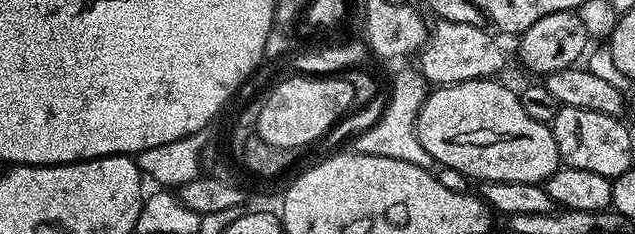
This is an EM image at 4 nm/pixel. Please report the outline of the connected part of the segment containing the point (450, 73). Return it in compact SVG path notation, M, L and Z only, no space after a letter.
M454 22L432 23L427 41L419 51L419 73L426 83L437 86L452 86L455 82L469 82L472 78L492 79L505 66L505 54L501 46L481 26L455 24Z

